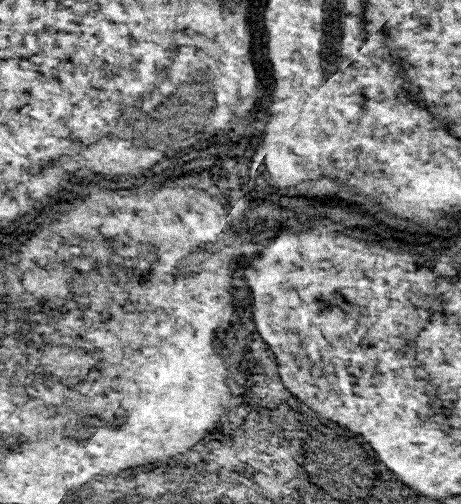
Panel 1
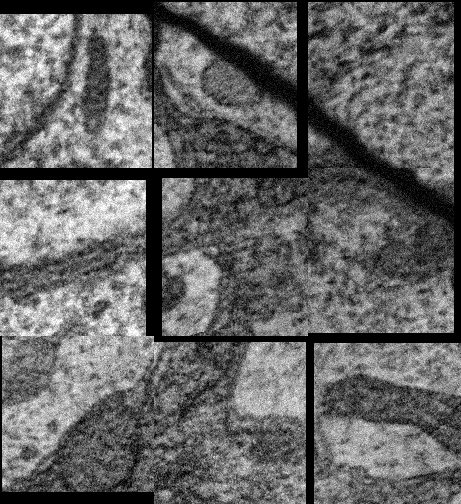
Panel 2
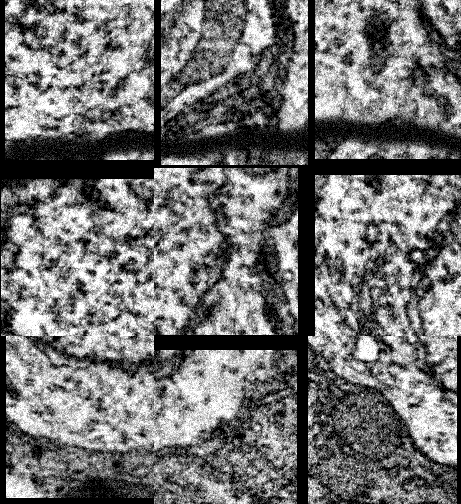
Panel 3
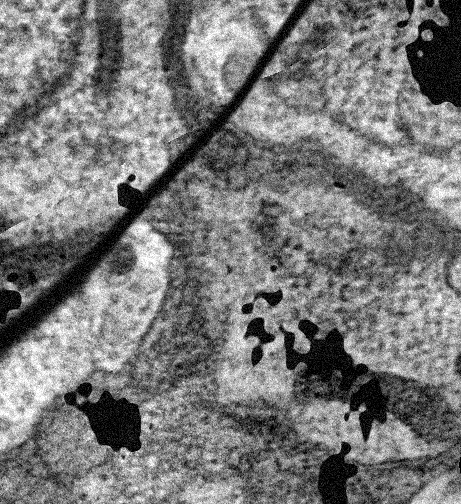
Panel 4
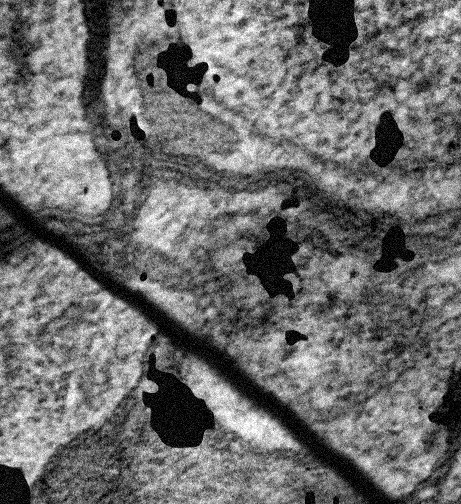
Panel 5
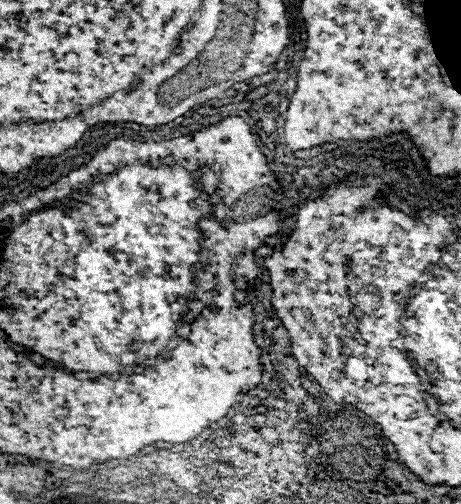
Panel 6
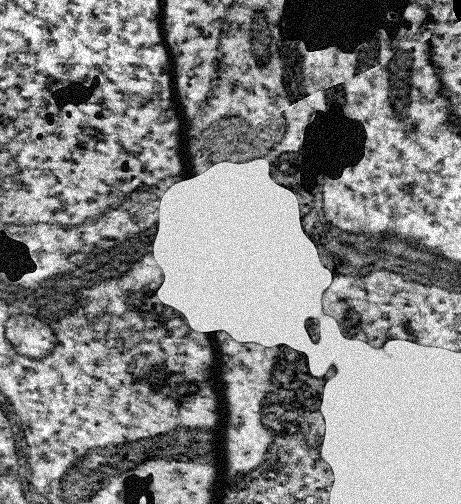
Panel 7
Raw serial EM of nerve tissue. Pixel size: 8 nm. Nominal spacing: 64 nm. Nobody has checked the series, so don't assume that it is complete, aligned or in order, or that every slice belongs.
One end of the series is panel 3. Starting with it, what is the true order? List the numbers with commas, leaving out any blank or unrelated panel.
3, 6, 5, 1, 7, 4, 2

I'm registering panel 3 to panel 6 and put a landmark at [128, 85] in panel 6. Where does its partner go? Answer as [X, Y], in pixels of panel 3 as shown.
[115, 92]

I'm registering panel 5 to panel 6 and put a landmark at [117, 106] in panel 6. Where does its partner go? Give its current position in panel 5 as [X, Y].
[281, 150]

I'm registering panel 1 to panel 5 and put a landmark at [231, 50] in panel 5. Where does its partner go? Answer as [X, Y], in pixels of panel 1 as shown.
[124, 48]

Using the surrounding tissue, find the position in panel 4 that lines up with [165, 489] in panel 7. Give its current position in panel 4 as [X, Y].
[350, 427]

